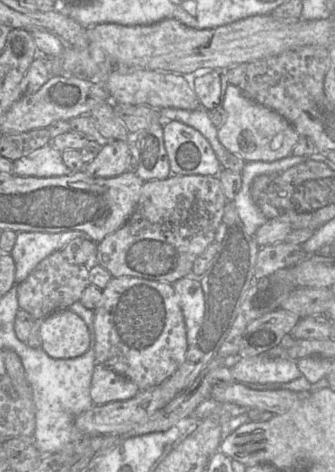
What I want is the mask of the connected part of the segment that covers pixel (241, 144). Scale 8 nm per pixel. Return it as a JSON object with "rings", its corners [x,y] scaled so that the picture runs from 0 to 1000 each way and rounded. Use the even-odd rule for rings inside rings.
{"rings":[[[681,178],[675,186],[663,229],[675,239],[675,254],[651,271],[651,294],[681,320],[734,343],[815,343],[872,328],[896,286],[824,235],[743,208],[696,178]]]}

